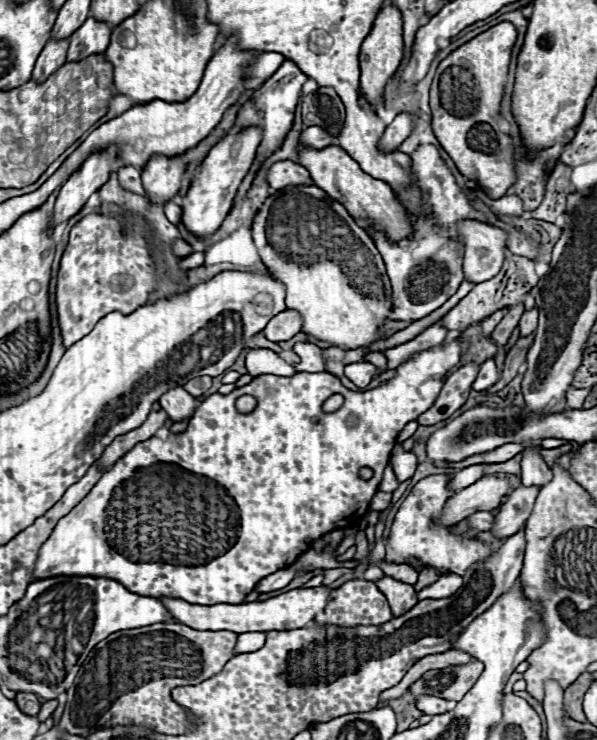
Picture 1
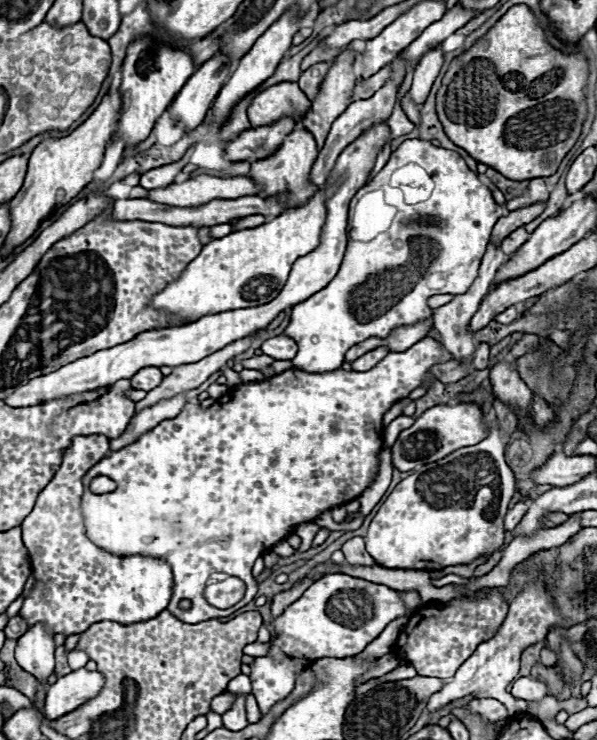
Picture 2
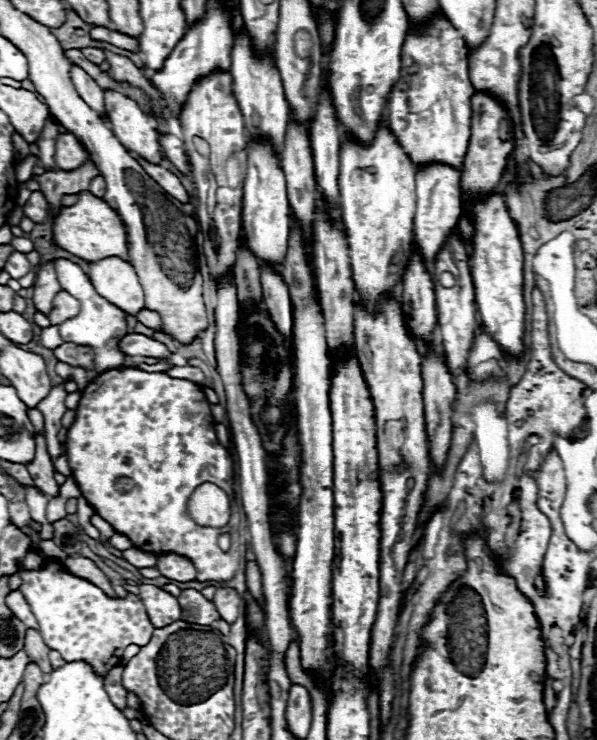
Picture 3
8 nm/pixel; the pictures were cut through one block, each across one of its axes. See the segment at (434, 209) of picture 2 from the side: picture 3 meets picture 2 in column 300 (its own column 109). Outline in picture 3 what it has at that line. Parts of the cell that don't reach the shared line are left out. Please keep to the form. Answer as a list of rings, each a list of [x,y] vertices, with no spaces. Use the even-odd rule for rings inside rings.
[[[58,258],[56,260],[56,276],[58,276],[58,282],[62,284],[62,290],[70,292],[80,302],[78,316],[64,320],[60,324],[62,340],[88,346],[92,350],[92,360],[94,360],[94,366],[98,372],[106,372],[106,368],[122,368],[124,366],[124,352],[118,350],[118,344],[120,344],[122,336],[128,334],[128,324],[126,324],[128,314],[122,312],[118,306],[110,304],[106,298],[102,298],[96,292],[96,288],[92,286],[86,272],[78,264],[74,264],[66,258]]]

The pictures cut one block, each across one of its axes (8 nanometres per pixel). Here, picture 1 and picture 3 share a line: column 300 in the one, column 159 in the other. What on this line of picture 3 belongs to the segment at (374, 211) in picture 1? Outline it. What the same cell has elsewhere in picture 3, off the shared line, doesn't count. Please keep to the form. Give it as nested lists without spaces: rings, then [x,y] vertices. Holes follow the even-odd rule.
[[[106,90],[104,104],[110,118],[110,128],[114,136],[122,140],[122,146],[150,164],[160,164],[162,150],[158,144],[158,132],[150,118],[140,112],[136,102],[120,92]]]

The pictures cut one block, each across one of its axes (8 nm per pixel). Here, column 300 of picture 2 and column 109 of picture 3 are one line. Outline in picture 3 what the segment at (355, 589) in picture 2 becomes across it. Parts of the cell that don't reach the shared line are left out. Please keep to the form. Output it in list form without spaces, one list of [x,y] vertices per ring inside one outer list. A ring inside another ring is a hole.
[[[48,560],[40,570],[20,570],[20,592],[26,596],[32,614],[36,616],[40,636],[48,648],[58,650],[66,662],[86,660],[102,676],[122,660],[122,650],[128,644],[146,646],[154,626],[146,614],[140,596],[128,592],[126,598],[106,596],[102,588],[66,572],[64,564]]]

